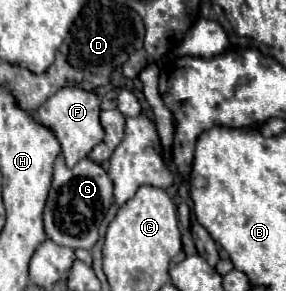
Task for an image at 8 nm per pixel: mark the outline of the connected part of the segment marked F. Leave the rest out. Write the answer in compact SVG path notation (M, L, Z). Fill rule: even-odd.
M62 88L58 90L52 98L48 98L38 110L38 122L42 122L44 126L48 126L56 138L60 140L62 146L62 154L66 158L66 164L72 168L78 160L86 158L88 152L102 142L104 138L104 130L100 124L100 98L92 92L92 90L84 90L84 88Z

